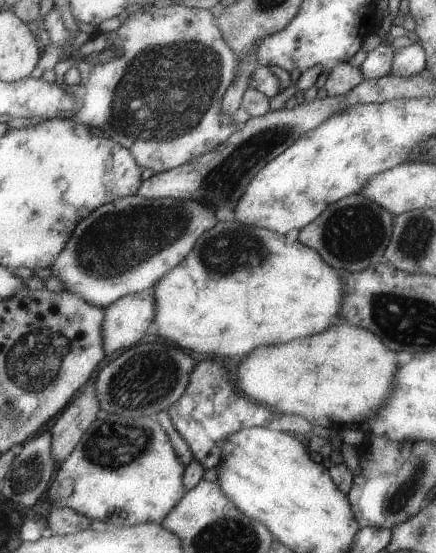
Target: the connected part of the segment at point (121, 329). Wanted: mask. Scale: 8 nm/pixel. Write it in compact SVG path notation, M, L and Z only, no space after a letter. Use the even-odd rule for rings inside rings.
M153 288L121 297L105 308L103 347L107 353L139 343L155 317Z

